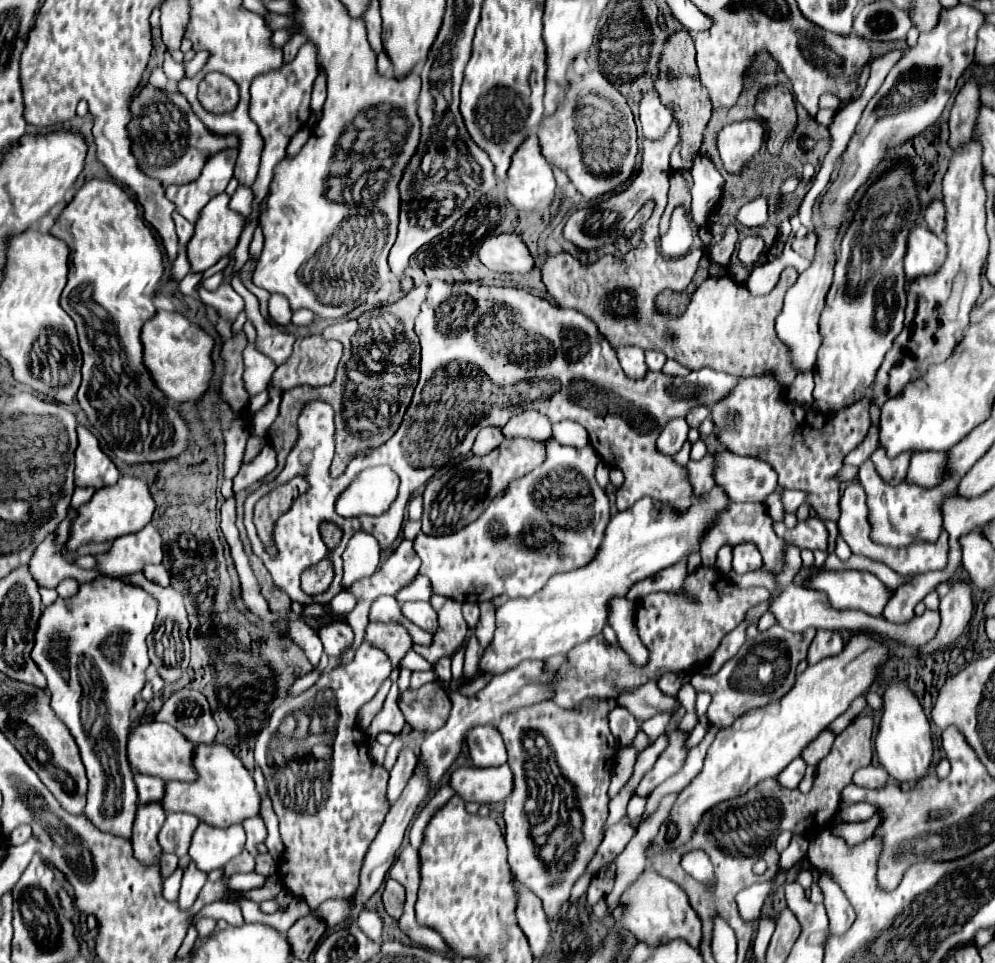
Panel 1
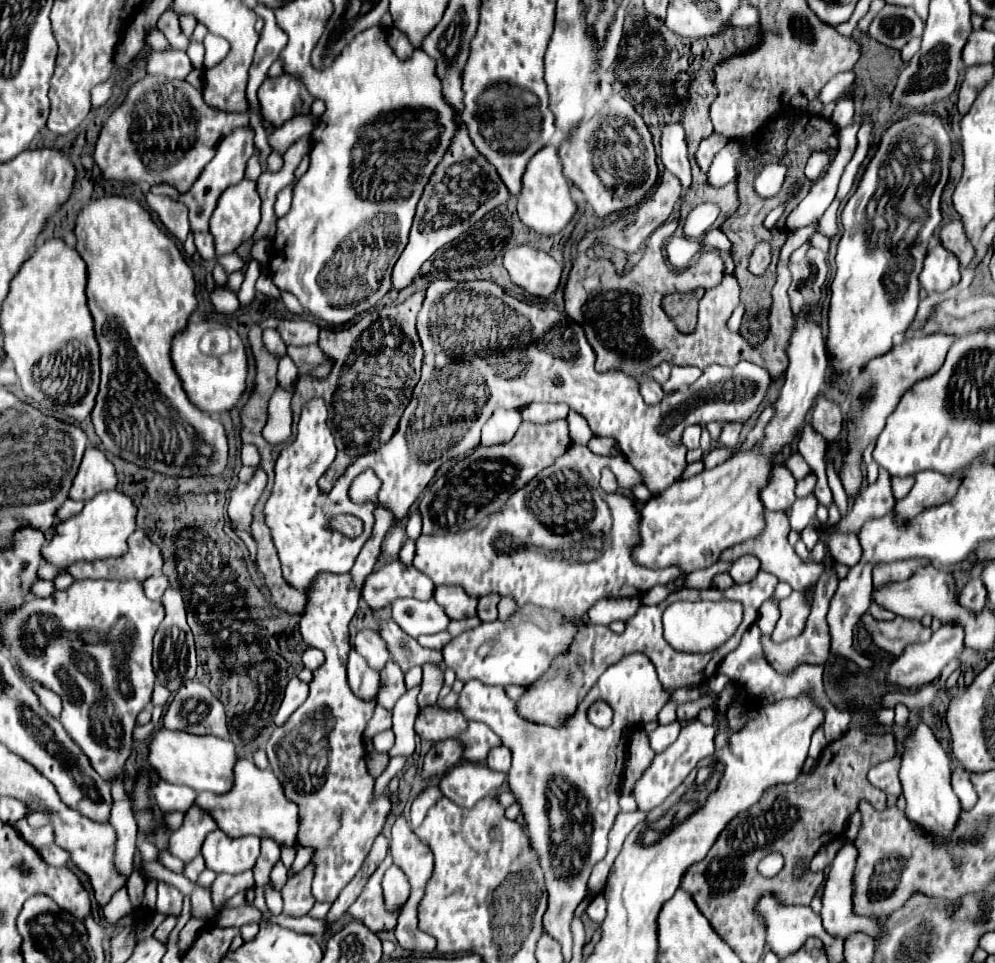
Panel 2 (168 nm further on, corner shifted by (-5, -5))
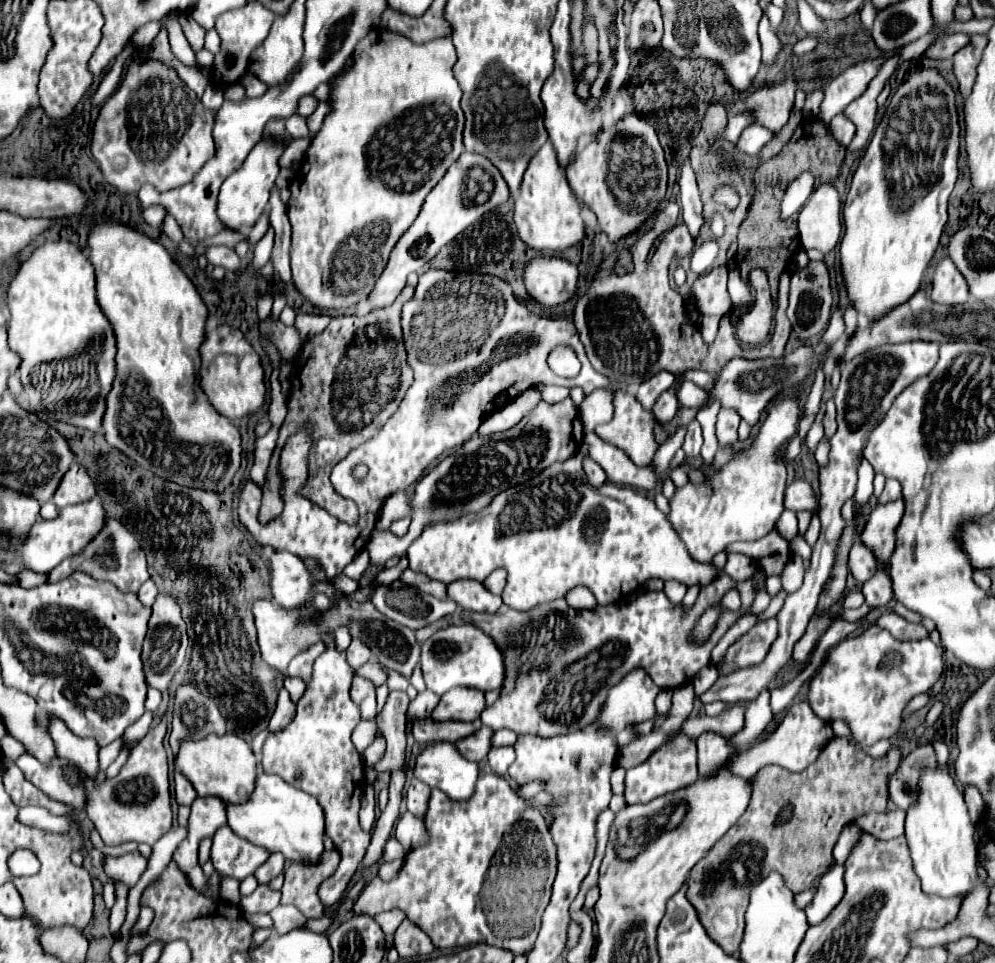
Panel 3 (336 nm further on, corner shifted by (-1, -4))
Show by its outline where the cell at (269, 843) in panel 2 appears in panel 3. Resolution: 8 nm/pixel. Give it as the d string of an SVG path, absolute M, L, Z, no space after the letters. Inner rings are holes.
M271 853L271 857L255 871L255 877L261 885L275 879L285 869L285 857L281 853Z

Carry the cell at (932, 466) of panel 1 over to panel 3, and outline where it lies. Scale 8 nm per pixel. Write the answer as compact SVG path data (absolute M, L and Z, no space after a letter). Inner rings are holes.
M887 479L885 489L883 489L881 497L879 497L879 503L889 503L889 501L895 501L899 497L901 497L901 485L899 485L899 481Z

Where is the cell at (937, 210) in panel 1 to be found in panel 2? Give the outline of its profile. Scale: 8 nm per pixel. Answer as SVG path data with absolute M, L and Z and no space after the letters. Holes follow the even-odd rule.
M951 220L951 222L947 222L941 230L939 230L939 240L941 240L941 244L949 250L949 252L953 252L957 258L959 258L959 262L963 264L963 266L967 266L971 260L973 260L973 244L965 238L965 232L963 232L963 224L959 222L959 220Z

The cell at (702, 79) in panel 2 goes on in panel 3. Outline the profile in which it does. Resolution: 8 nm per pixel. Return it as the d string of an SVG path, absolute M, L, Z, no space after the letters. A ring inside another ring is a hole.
M711 103L709 109L707 109L707 115L701 123L701 131L697 135L697 139L693 141L693 149L691 149L691 165L693 165L693 171L697 173L697 183L699 183L699 189L701 189L701 199L705 203L705 213L707 213L707 219L711 219L715 213L719 213L725 221L725 235L723 239L719 239L719 259L723 259L725 251L729 249L729 245L733 241L737 241L737 233L739 233L739 225L745 221L747 217L747 209L749 209L749 203L753 199L753 193L755 193L755 185L753 185L753 175L759 167L759 163L765 159L765 151L761 151L757 157L755 155L743 155L737 151L737 147L733 143L727 143L721 145L721 141L717 141L719 145L709 145L709 139L715 137L721 129L723 129L723 111L725 107L721 103ZM719 185L729 185L737 195L739 195L739 205L735 209L727 209L725 205L719 205L713 201L713 193Z

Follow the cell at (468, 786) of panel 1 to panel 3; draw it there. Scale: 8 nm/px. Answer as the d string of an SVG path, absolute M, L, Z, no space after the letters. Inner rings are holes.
M433 743L433 745L427 745L415 759L415 767L413 767L413 775L427 783L429 787L437 787L441 789L443 793L447 793L451 799L455 801L465 801L473 795L475 791L475 781L477 781L477 775L479 775L479 769L477 769L477 763L473 761L467 761L457 749L455 749L455 743Z

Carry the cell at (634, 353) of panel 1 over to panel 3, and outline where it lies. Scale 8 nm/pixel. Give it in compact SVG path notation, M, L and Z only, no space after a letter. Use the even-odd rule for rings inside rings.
M665 391L655 403L655 417L659 423L669 423L677 413L677 399L671 391Z

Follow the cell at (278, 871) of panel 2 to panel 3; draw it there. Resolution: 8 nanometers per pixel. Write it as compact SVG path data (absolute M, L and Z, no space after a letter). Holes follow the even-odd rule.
M259 885L251 895L241 897L239 905L245 913L271 913L271 909L279 905L279 899L279 891L271 891L267 885Z

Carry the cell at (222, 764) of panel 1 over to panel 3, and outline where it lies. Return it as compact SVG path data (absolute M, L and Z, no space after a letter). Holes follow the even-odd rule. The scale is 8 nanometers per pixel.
M259 771L255 791L241 805L227 805L227 819L237 835L271 853L283 853L287 861L299 861L305 865L317 865L321 861L325 819L319 801L313 795L291 787L277 775Z

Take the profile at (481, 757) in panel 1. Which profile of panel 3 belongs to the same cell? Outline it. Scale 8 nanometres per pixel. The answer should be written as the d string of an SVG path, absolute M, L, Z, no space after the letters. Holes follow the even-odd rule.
M495 747L495 749L491 749L487 761L489 761L489 767L497 775L505 775L509 765L515 761L515 749L513 747Z

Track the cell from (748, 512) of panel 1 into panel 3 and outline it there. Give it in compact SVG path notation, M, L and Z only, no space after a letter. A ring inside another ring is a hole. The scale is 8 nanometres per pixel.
M777 531L767 533L767 537L761 537L759 541L731 543L727 547L727 553L731 553L731 551L751 557L755 563L761 565L761 569L765 571L767 577L783 573L783 569L785 569L789 557L791 557L789 543L783 537L779 537Z

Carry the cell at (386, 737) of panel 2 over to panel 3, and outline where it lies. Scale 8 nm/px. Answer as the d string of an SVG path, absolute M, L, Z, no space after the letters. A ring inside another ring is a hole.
M371 743L363 753L361 753L361 759L363 761L369 761L369 765L375 765L381 757L383 757L383 751L385 751L385 747L381 747L381 743Z

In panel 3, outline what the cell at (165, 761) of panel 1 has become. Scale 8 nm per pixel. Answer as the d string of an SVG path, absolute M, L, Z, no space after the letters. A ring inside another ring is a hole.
M211 733L199 741L183 741L175 767L193 783L199 795L217 795L225 803L243 803L255 789L257 757L245 739L231 733L225 733L223 737Z

